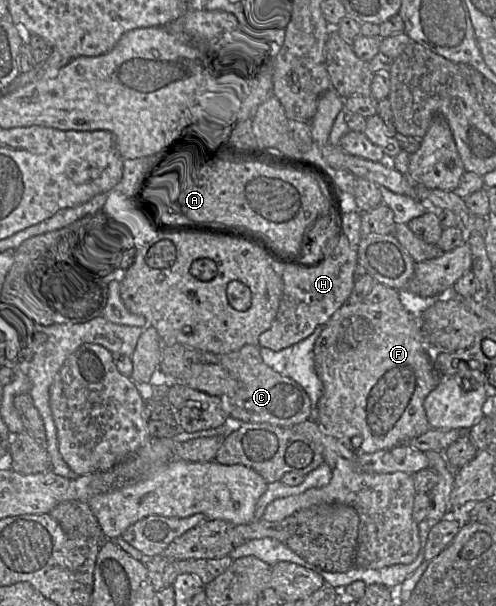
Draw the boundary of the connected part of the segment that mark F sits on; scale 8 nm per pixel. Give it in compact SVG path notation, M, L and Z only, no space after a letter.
M403 293L399 299L379 303L345 303L323 324L313 354L322 393L312 418L349 449L357 453L372 453L407 444L431 428L423 404L441 376L433 367L434 352L424 341L417 317L411 313L410 303Z

